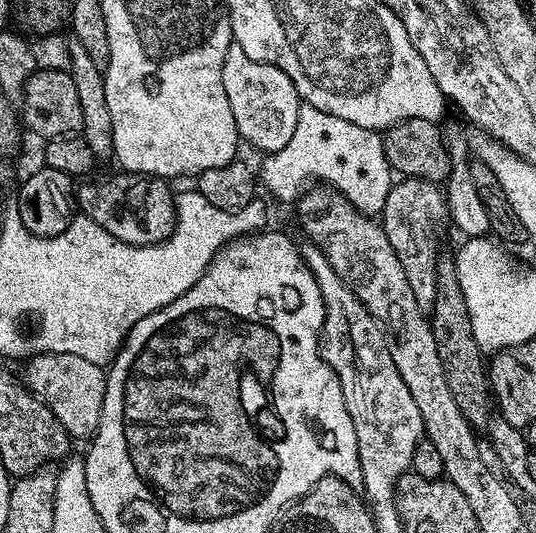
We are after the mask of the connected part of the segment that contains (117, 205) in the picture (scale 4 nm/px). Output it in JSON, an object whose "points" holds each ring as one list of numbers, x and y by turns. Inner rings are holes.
{"points":[[116,172,113,178,92,182,89,186,79,187,78,206,83,217,94,220,110,236,135,246,153,246,166,240,172,234,176,223,176,199,174,190,162,178,150,178,146,174]]}

